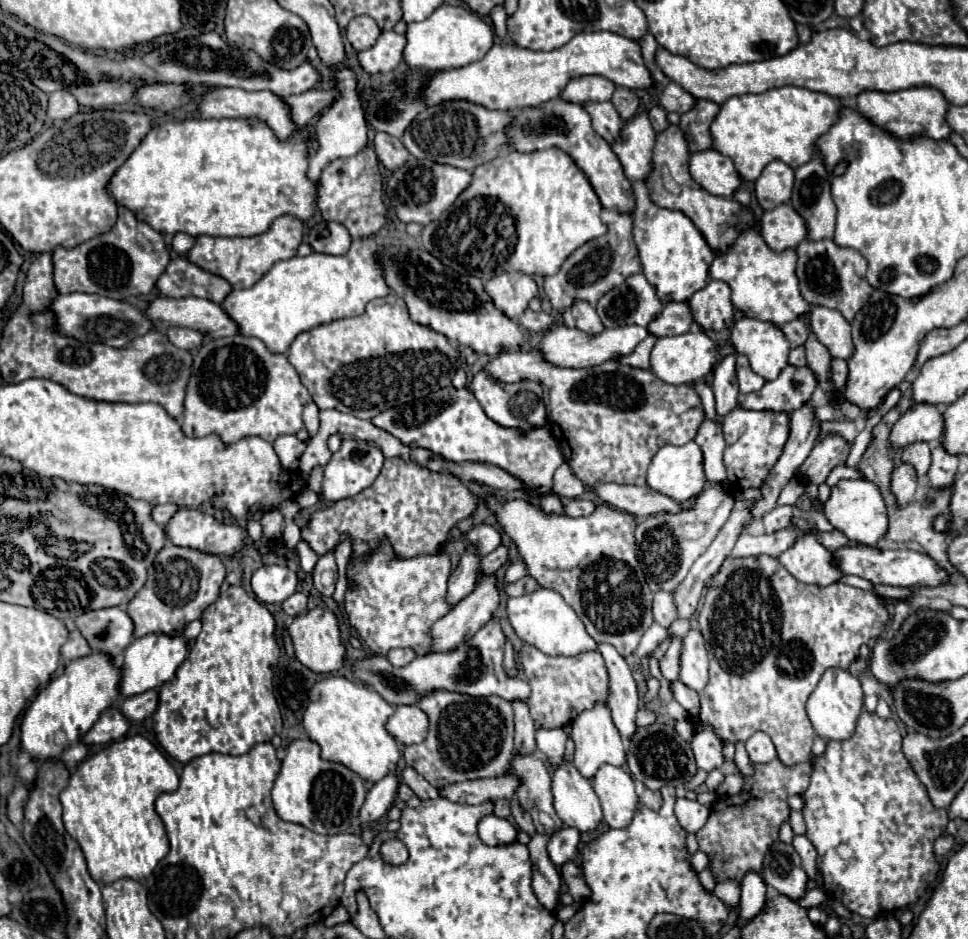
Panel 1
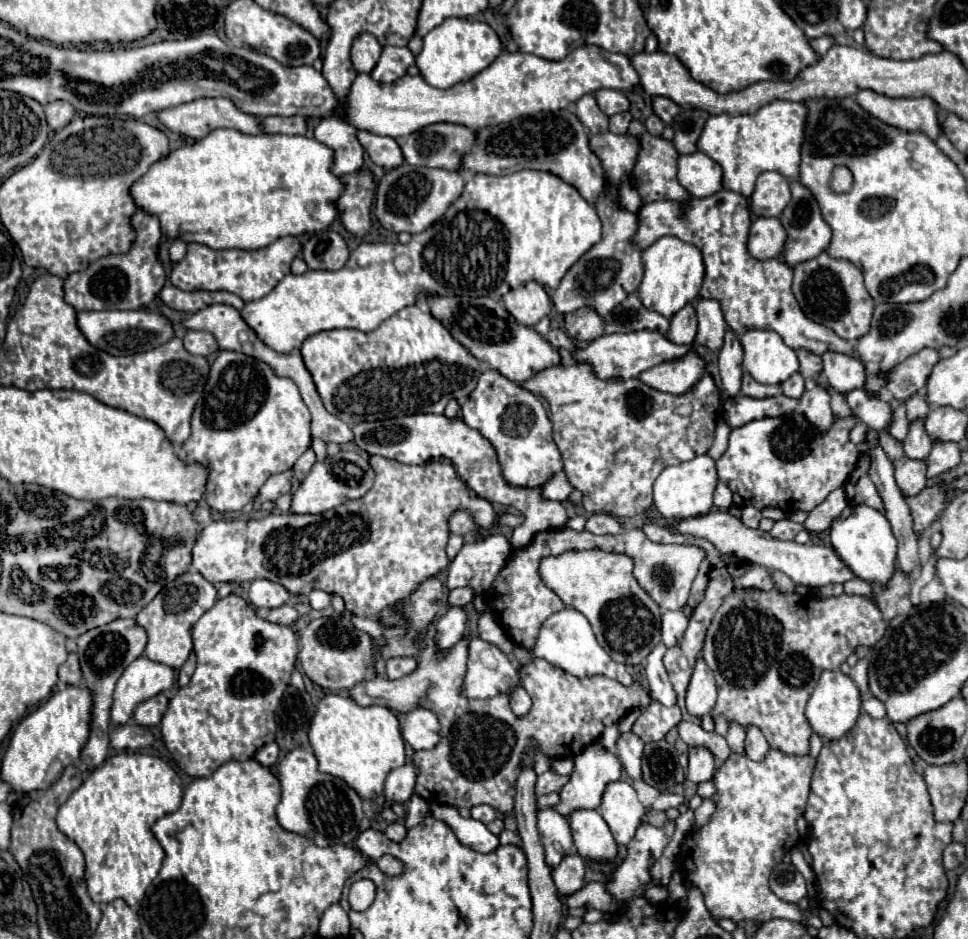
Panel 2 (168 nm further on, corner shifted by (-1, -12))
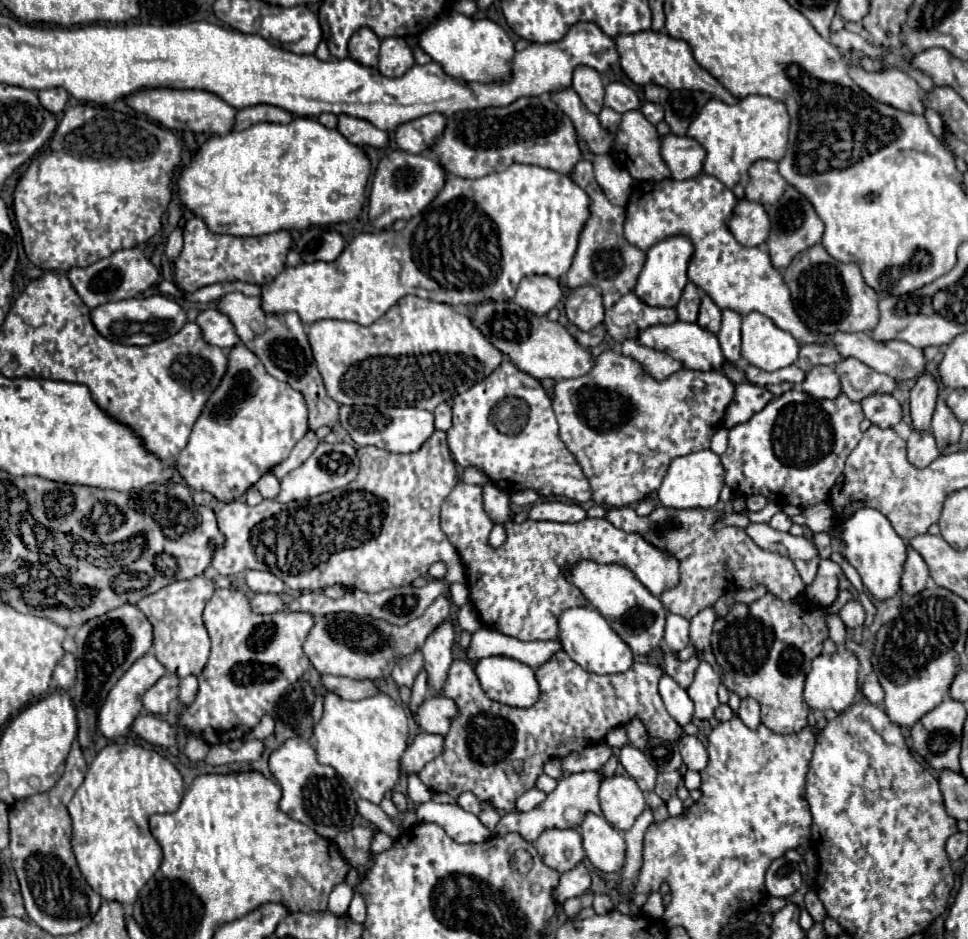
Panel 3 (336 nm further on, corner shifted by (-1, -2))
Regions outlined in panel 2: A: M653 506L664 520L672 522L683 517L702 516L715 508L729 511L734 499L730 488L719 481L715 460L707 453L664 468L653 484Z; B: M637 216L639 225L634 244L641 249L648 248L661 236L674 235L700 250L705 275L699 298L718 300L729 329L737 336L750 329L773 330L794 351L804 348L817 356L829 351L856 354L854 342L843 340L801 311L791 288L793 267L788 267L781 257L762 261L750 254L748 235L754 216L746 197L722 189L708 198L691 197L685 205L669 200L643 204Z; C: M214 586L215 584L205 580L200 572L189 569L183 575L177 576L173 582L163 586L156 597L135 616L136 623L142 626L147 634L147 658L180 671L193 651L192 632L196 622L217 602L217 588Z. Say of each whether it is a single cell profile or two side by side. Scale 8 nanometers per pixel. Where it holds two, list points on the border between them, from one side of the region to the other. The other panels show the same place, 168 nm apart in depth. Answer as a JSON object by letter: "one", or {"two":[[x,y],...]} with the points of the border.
{"A":{"two":[[719,481],[712,493],[712,502],[716,507]]},"B":"one","C":"one"}

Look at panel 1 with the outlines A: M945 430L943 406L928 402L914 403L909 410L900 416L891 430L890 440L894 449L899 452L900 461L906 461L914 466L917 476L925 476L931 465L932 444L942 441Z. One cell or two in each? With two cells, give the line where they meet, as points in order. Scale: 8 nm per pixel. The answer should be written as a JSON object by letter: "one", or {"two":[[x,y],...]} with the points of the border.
{"A":{"two":[[931,444],[926,441],[913,441],[898,451]]}}

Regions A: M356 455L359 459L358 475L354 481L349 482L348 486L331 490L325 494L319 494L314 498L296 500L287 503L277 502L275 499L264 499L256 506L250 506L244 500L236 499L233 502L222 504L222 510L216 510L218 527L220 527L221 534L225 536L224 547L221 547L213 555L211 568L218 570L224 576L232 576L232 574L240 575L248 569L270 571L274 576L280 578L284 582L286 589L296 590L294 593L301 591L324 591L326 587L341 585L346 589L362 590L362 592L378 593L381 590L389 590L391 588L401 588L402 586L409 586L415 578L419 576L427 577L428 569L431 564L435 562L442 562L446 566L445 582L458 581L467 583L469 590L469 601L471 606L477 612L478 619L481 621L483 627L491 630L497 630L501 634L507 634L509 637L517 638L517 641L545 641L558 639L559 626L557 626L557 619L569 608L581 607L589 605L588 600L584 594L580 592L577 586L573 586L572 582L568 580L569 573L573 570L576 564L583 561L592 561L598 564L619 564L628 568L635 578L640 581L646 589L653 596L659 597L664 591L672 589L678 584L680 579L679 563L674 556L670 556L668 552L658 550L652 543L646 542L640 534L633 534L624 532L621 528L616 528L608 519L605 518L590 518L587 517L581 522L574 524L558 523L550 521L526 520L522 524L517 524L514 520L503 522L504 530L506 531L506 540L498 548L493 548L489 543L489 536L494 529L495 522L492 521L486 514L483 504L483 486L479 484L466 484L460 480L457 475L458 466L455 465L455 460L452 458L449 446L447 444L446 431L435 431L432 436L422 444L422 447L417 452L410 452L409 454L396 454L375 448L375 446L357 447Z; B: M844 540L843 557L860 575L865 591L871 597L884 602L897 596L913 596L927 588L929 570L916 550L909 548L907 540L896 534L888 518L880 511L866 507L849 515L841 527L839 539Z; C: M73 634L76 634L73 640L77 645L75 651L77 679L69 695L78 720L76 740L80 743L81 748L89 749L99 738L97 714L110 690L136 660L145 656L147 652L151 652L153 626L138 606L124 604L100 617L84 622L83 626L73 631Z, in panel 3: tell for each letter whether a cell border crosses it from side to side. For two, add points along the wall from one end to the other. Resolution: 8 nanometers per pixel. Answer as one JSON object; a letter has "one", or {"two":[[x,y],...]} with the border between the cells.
{"A":{"two":[[459,479],[441,502],[439,525],[441,531],[453,545],[459,556],[467,582]]},"B":{"two":[[908,547],[900,579],[901,593]]},"C":"one"}

